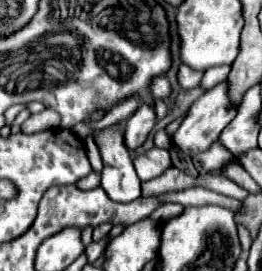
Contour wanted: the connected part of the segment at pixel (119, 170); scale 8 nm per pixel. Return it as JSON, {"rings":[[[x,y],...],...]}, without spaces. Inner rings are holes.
{"rings":[[[84,123],[74,127],[74,133],[84,137],[94,137],[100,147],[104,171],[100,185],[108,197],[115,202],[128,203],[141,196],[141,181],[134,171],[130,151],[122,143],[122,125],[114,125],[100,133],[90,131]]]}

